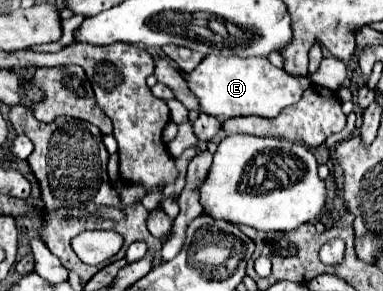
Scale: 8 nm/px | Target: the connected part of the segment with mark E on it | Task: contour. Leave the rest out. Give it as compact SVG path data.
M207 55L193 73L187 75L189 89L197 95L201 103L201 111L223 119L229 117L277 117L285 107L297 103L303 93L313 85L313 81L305 75L291 75L285 69L279 69L269 63L267 57L221 57Z

